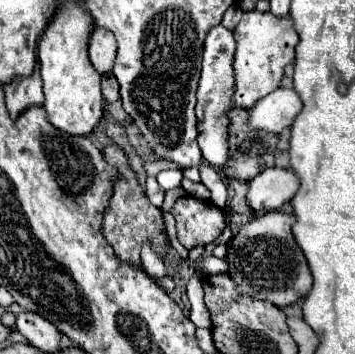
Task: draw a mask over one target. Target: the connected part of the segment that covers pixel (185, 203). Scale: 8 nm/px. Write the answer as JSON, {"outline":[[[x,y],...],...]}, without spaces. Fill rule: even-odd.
{"outline":[[[192,195],[180,197],[172,207],[172,215],[176,219],[178,241],[186,249],[214,243],[226,227],[220,207],[216,207],[212,201],[202,201]]]}

